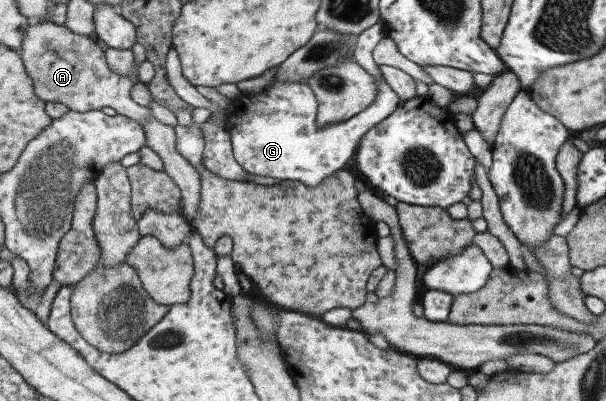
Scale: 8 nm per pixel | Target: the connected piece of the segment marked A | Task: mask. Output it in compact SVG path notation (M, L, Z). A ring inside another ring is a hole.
M50 21L30 23L18 50L24 71L32 81L34 95L46 102L64 104L68 110L86 113L108 107L118 115L137 122L141 127L151 117L148 107L138 106L130 99L134 77L120 77L108 69L105 54L86 35L71 31Z

